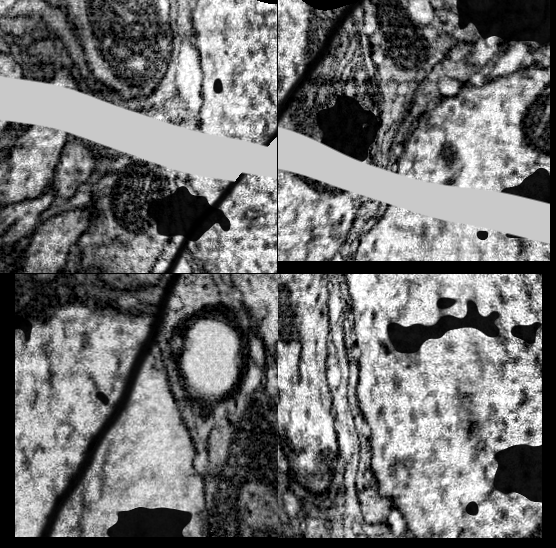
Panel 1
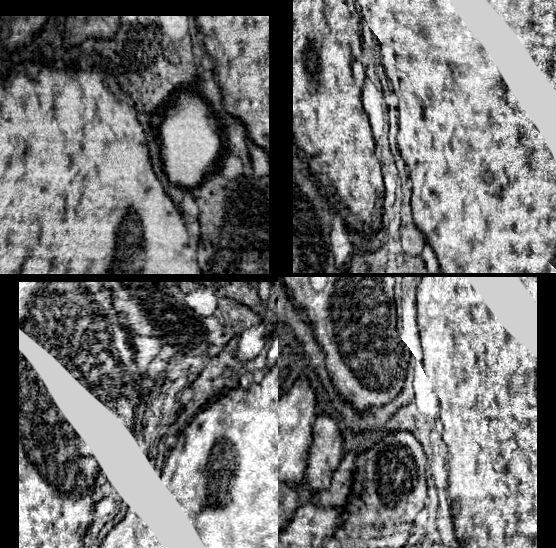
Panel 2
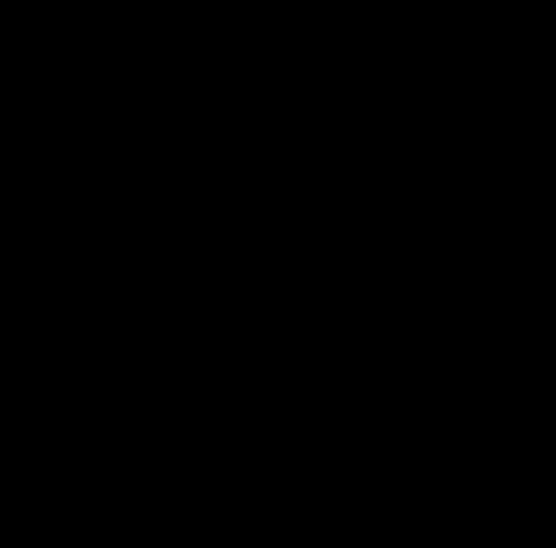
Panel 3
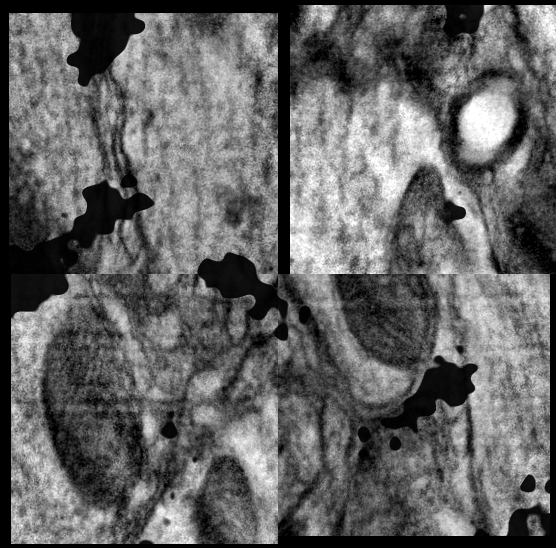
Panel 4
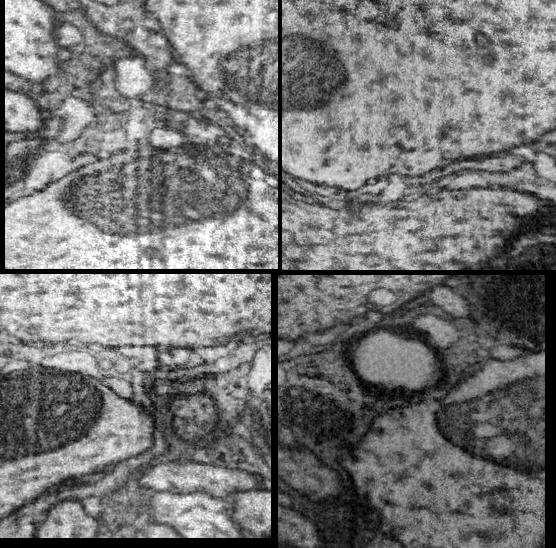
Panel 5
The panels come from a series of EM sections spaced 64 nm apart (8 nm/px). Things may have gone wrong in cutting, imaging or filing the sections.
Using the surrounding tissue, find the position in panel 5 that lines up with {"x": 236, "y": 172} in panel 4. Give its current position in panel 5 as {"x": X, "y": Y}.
{"x": 450, "y": 52}

